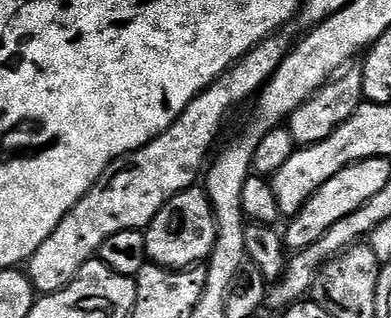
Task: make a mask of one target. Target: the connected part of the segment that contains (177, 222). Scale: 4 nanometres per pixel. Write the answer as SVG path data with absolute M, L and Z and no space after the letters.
M199 186L189 187L187 191L178 193L173 199L166 201L166 205L162 205L162 209L158 209L154 221L150 221L150 225L143 228L143 233L149 263L156 263L160 267L169 267L172 271L182 271L186 267L203 264L212 255L218 237L216 214L208 199L207 190L201 189Z

